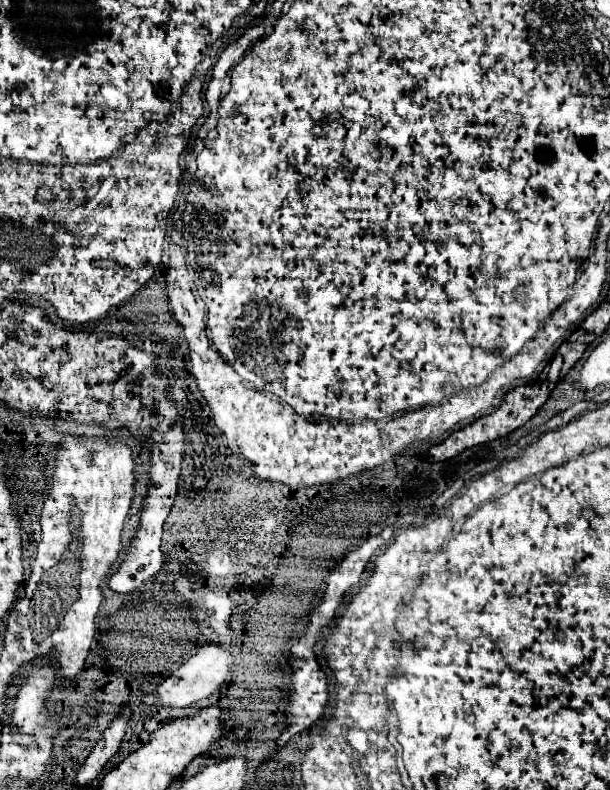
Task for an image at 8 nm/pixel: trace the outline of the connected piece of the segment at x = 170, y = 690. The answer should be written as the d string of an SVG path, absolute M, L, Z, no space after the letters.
M207 644L207 646L199 648L193 658L189 658L183 666L179 666L159 686L159 690L157 690L159 704L165 706L165 708L189 708L189 706L197 704L199 700L209 698L225 682L229 670L231 670L231 662L233 662L233 656L227 650L223 650L223 648L215 646L215 644Z

